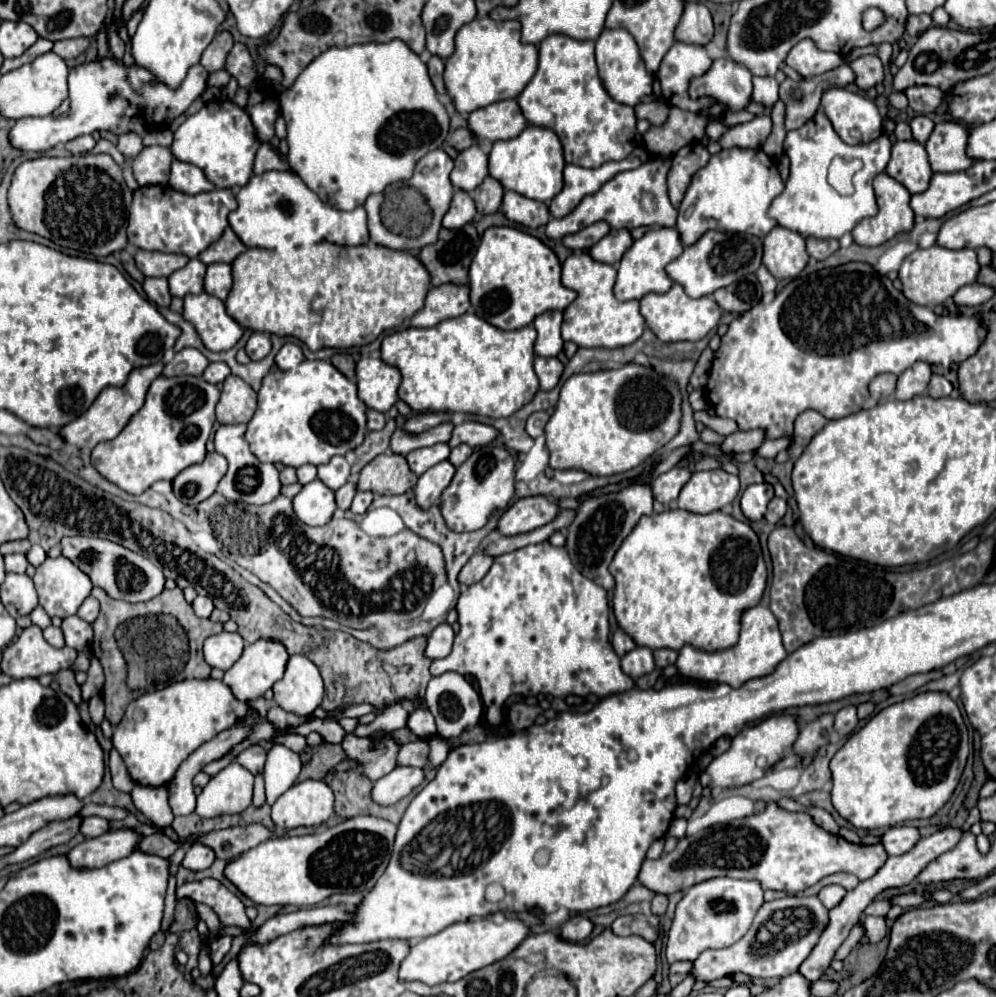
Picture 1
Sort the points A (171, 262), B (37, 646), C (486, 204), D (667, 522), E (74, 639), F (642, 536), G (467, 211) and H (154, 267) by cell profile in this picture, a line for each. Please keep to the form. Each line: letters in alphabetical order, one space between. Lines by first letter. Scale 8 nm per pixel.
A H
B
C
D F
E
G

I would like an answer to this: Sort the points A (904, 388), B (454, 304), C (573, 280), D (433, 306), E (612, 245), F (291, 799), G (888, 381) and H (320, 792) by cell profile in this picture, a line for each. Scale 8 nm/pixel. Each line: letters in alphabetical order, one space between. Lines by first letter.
A
B D
C
E
F H
G

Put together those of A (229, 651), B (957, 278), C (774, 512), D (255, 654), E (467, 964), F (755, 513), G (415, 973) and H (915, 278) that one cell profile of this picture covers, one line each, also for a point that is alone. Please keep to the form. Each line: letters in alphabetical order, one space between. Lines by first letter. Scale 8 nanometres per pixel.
A
B H
C
D
E G
F

